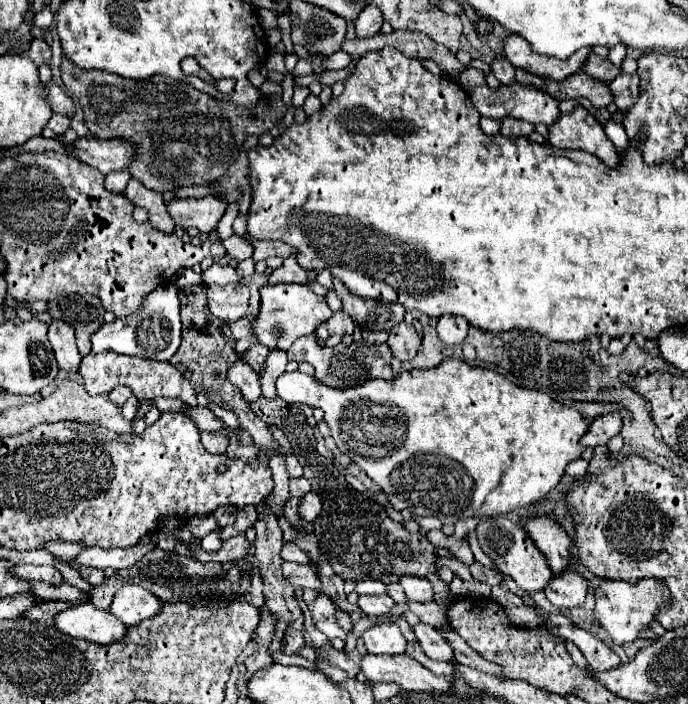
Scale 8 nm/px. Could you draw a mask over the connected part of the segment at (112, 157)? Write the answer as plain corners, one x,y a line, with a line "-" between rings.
78,138
70,146
66,146
66,152
100,170
102,174
110,174
110,170
126,170
132,160
132,146
124,144
124,140

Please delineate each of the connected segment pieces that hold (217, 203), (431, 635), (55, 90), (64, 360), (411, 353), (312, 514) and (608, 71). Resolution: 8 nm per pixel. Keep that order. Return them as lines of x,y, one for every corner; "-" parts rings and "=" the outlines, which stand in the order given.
216,196
172,200
168,204
168,212
176,224
182,224
184,228
198,228
200,232
210,234
224,216
226,202
=
418,622
414,628
414,634
416,634
416,640
420,642
422,650
426,652
428,658
432,660
454,660
454,654
452,654
452,648
444,642
444,638
440,636
440,632
424,622
=
52,80
46,82
44,88
46,88
46,102
50,104
52,112
58,112
58,114
64,114
64,116
72,118
74,116
74,102
72,102
72,98
=
52,320
48,328
48,340
52,344
58,366
66,372
78,372
82,356
78,354
78,348
76,348
74,330
62,320
=
400,322
396,328
392,328
390,338
388,338
388,346
394,352
394,358
398,360
412,360
420,348
420,336
416,334
414,326
=
308,492
308,494
302,498
302,502
300,502
300,516
302,516
304,520
312,522
312,520
320,514
320,510
322,510
322,500
320,500
320,496
318,496
316,492
=
590,54
584,72
590,74
592,78
596,78
596,80
608,82
608,80
616,78
616,74
620,74
620,68
614,66
608,58
600,58
600,56
596,56
596,54

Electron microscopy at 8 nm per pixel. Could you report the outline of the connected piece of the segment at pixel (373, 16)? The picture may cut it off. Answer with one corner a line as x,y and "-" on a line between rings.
366,6
358,18
354,20
354,26
356,26
356,36
358,38
370,38
370,36
376,36
382,28
382,12
376,8
376,6

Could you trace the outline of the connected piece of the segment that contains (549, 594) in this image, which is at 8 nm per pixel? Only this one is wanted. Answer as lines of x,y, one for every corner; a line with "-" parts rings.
564,570
560,574
554,574
552,584
548,584
548,588
544,588
546,598
558,606
558,608
576,608
576,604
582,604
582,596
588,590
588,582
572,572
572,570

